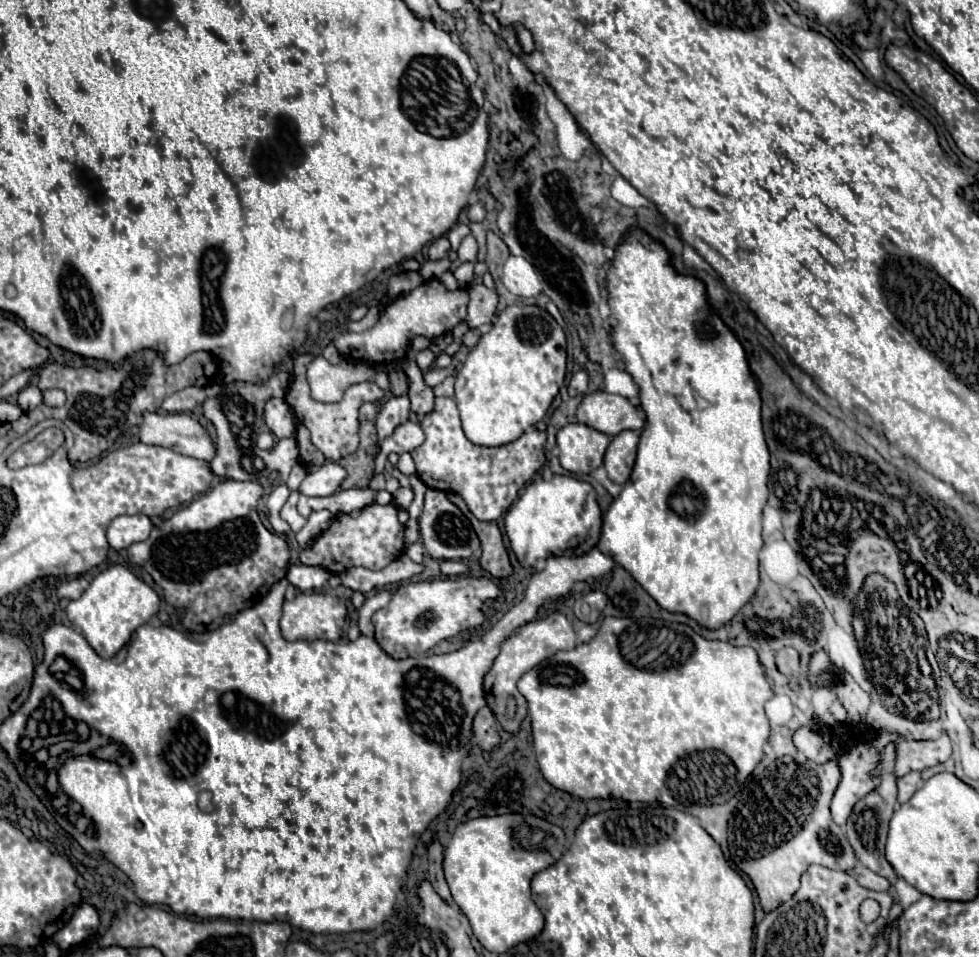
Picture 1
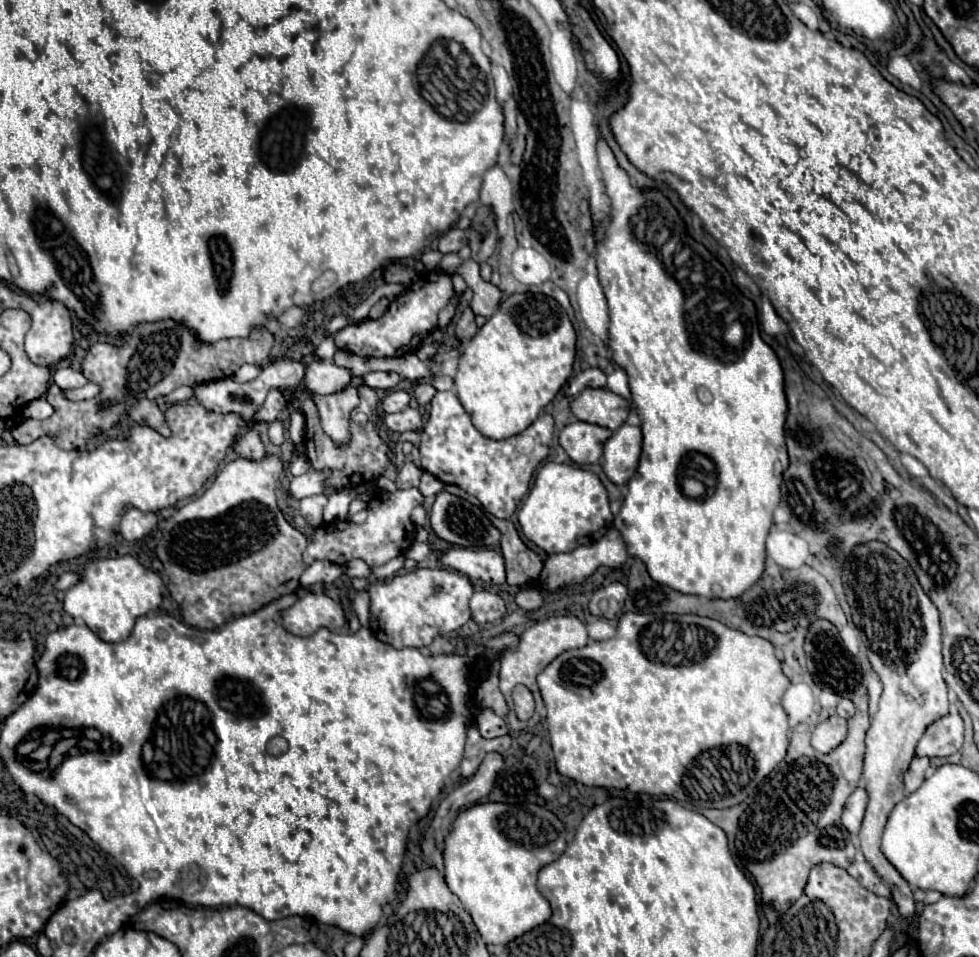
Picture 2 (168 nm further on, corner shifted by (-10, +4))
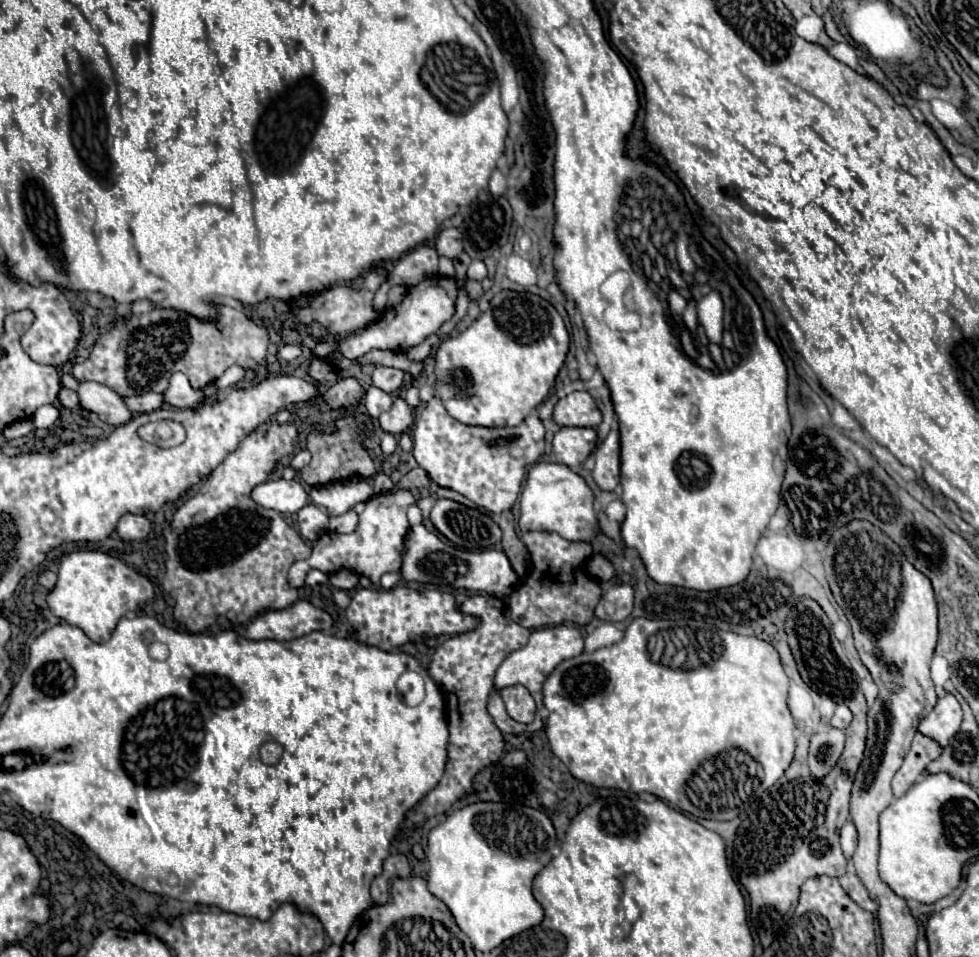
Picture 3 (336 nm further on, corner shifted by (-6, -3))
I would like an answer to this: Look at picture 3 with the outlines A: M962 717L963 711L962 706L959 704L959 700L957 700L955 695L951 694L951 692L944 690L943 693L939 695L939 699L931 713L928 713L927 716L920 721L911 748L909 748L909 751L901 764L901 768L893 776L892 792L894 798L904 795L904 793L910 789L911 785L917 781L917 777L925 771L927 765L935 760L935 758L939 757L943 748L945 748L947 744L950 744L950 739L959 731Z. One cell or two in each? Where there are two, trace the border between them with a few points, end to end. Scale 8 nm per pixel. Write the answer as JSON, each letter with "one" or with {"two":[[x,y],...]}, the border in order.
{"A":{"two":[[917,730],[926,736],[930,736],[942,748]]}}

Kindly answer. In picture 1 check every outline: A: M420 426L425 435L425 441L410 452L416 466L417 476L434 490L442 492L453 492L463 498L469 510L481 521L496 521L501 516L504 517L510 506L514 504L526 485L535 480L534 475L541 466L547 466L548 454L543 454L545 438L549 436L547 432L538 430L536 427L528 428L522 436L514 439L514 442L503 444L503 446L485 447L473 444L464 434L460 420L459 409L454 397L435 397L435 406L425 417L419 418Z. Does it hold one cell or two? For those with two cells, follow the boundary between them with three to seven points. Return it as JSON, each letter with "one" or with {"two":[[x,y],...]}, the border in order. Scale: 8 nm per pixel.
{"A":"one"}

